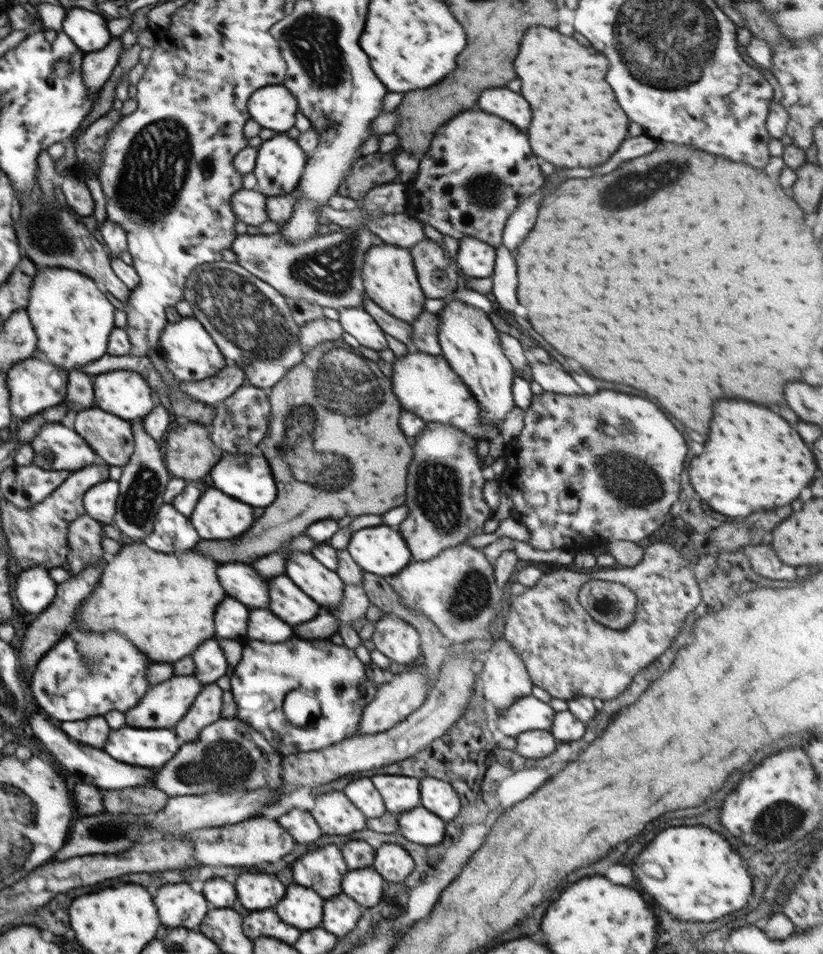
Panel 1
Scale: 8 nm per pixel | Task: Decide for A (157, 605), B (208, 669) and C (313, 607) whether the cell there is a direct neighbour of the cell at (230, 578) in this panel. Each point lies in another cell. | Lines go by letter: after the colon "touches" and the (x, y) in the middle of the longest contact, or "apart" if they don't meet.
A: touches (219, 580)
B: apart
C: touches (268, 593)

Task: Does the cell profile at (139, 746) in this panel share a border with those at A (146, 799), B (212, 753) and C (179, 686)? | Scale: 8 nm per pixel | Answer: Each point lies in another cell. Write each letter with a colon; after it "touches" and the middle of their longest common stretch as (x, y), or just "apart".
A: apart
B: touches (168, 760)
C: touches (148, 728)

